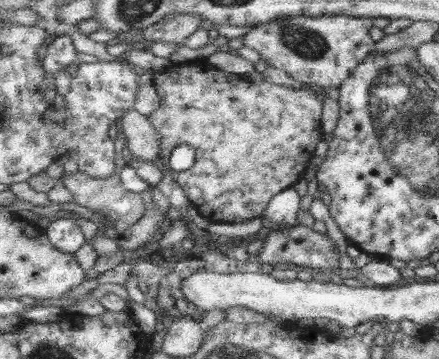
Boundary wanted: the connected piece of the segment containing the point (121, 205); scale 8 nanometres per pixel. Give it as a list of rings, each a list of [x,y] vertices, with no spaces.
[[[79,169],[72,174],[66,174],[62,178],[64,186],[72,193],[73,201],[82,207],[90,208],[96,214],[105,217],[110,221],[121,223],[125,228],[137,223],[146,212],[147,206],[144,204],[143,195],[128,190],[123,185],[119,172],[110,178],[92,178],[86,172]]]

